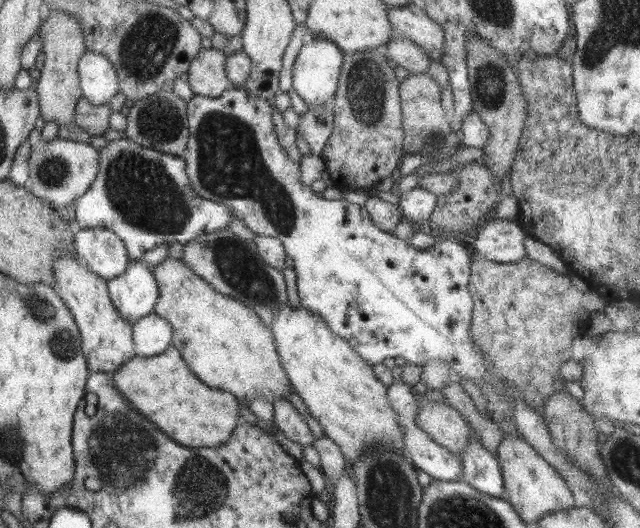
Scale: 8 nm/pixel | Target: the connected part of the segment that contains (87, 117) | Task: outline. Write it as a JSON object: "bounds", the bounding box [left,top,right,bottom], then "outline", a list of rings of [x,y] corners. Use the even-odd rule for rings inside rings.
{"bounds":[73,97,111,136],"outline":[[[81,97],[73,110],[73,123],[89,136],[101,136],[109,129],[109,114],[111,109],[108,104],[94,106]]]}

